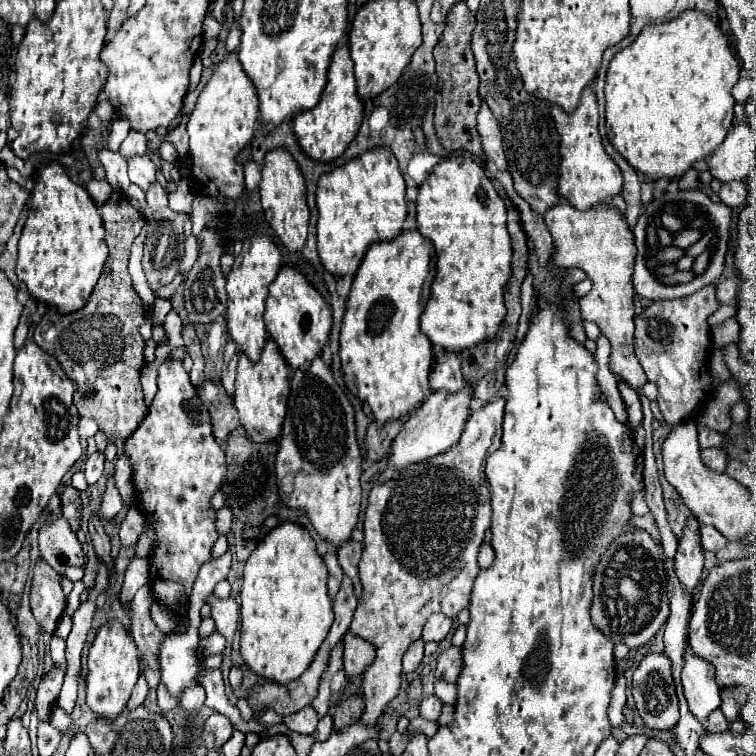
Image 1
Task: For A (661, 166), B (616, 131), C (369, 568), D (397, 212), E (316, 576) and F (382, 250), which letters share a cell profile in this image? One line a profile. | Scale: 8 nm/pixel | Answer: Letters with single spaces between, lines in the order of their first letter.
A B
C
D
E
F

